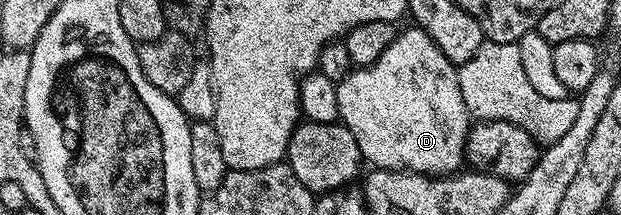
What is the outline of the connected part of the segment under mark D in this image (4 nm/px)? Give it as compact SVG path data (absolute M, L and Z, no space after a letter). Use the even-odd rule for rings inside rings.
M408 25L405 31L403 28L370 66L349 71L345 79L336 83L336 89L339 122L354 133L361 156L367 162L369 159L373 168L447 175L465 166L470 116L459 88L458 67L420 27Z

